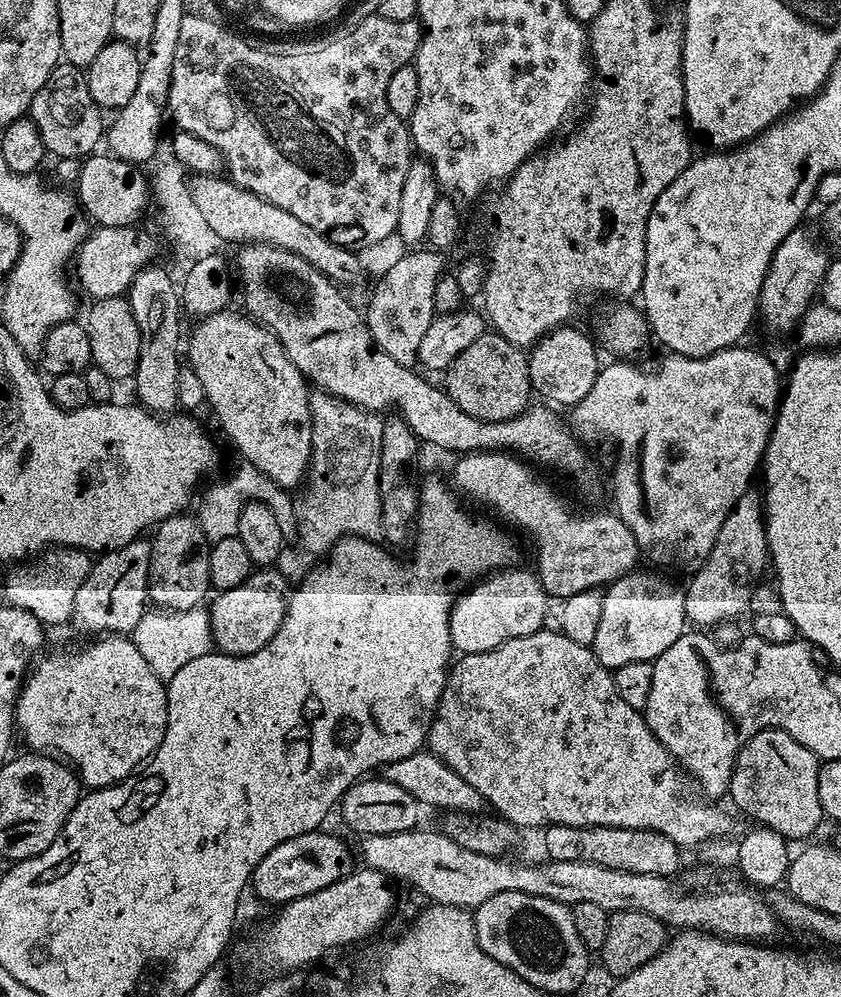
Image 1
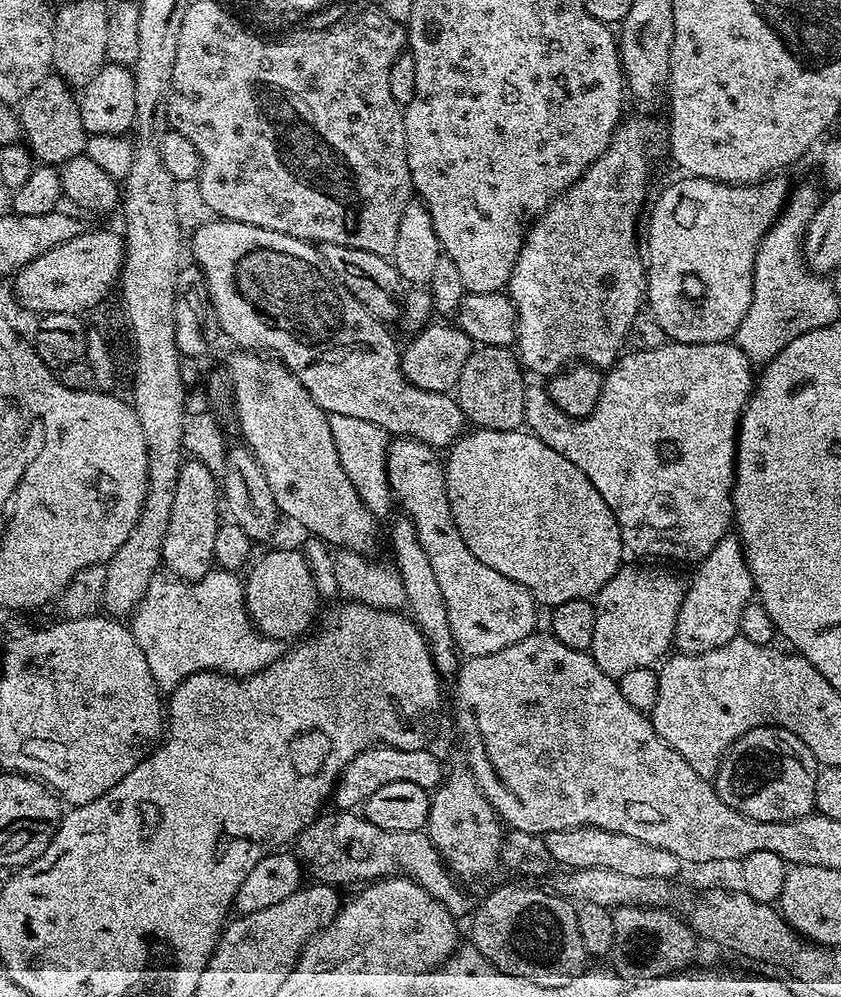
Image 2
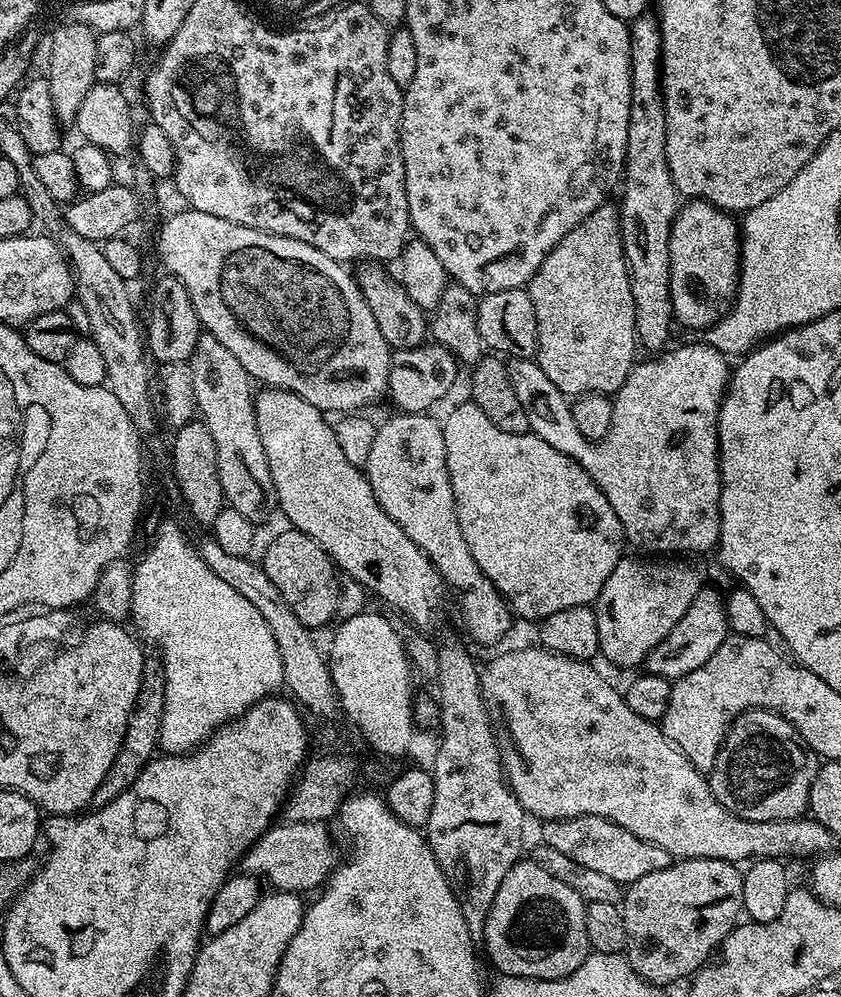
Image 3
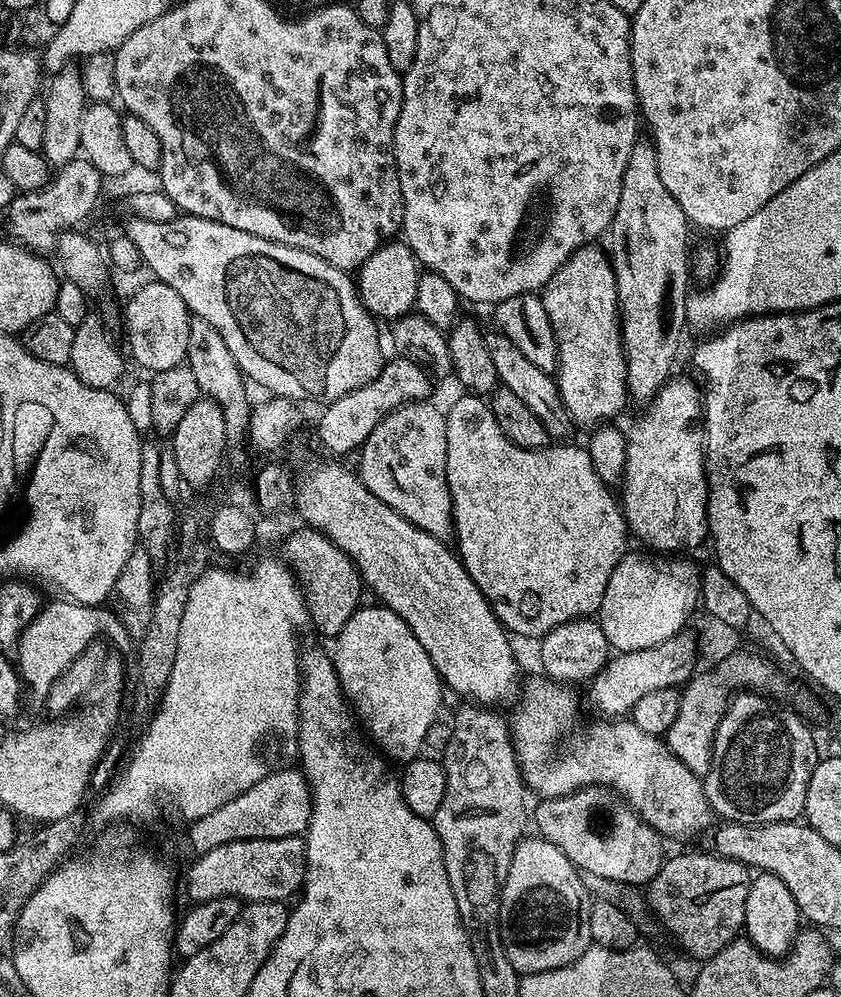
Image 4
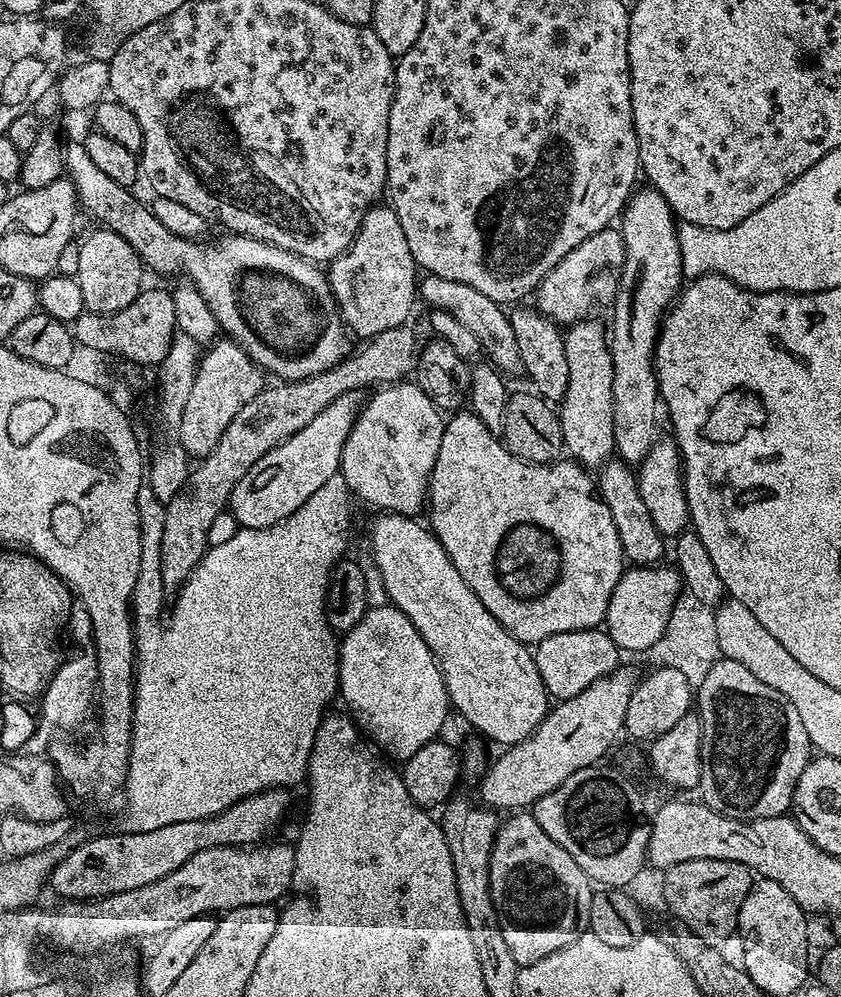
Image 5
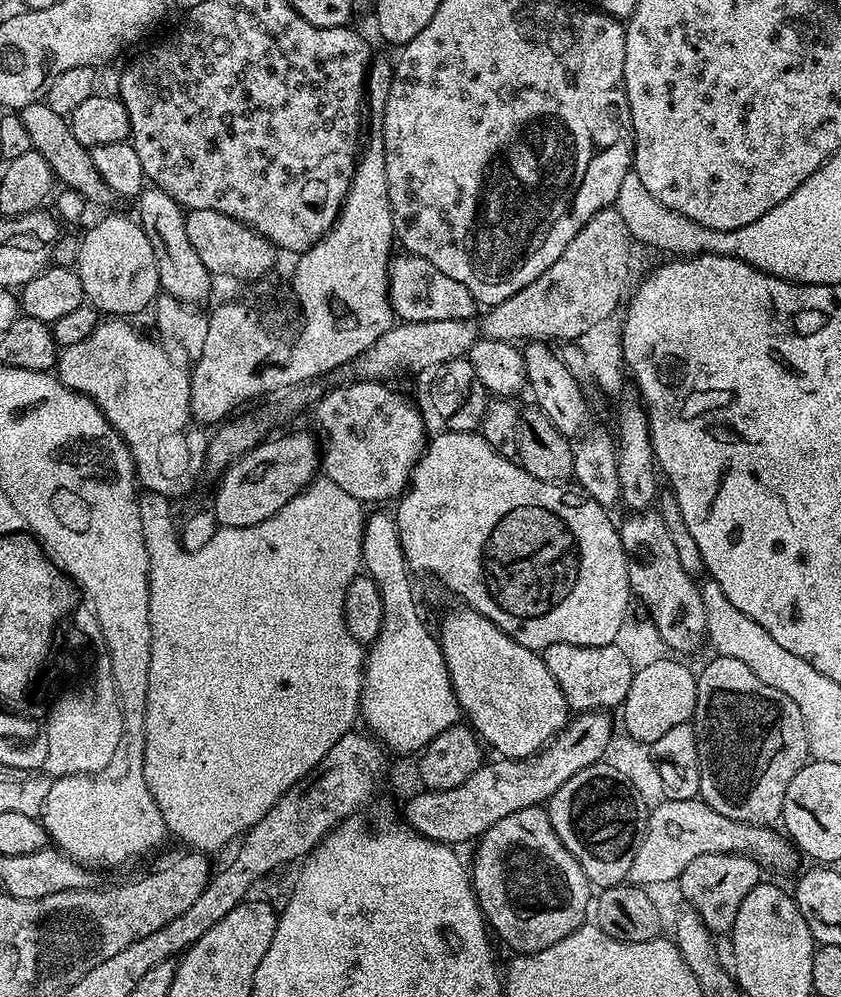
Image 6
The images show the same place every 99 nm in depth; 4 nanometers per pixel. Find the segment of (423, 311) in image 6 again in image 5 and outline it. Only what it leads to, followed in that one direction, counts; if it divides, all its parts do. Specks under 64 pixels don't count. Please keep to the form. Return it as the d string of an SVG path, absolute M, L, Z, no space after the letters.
M425 275L419 281L418 296L423 303L425 300L429 304L427 306L429 309L445 312L458 318L458 322L462 322L462 326L466 326L466 330L470 330L470 334L474 334L474 338L478 338L481 353L495 368L499 368L501 373L509 374L508 372L517 371L519 373L521 371L518 338L514 338L511 315L501 304L486 298L486 294L482 294L479 290L474 290L474 286L466 286L462 282L450 282L446 278L430 275Z

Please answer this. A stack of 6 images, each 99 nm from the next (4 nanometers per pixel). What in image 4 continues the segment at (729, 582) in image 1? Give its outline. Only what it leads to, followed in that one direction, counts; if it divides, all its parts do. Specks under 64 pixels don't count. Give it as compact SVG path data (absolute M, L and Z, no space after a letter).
M686 635L670 637L649 649L613 655L587 685L588 700L593 710L601 712L604 718L624 718L631 713L634 702L638 702L642 694L663 688L679 689L687 684L694 674L692 667L698 664L698 653L697 641Z

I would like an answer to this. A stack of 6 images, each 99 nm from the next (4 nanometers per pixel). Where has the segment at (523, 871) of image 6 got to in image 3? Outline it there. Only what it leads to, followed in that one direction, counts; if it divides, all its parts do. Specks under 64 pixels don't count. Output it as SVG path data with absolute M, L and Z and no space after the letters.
M521 858L502 878L502 886L498 886L498 894L494 894L494 902L490 906L490 914L486 918L482 948L488 951L497 973L506 976L521 976L535 980L557 980L566 978L586 962L590 955L590 945L586 934L586 902L566 882L554 878L536 864L535 859Z

